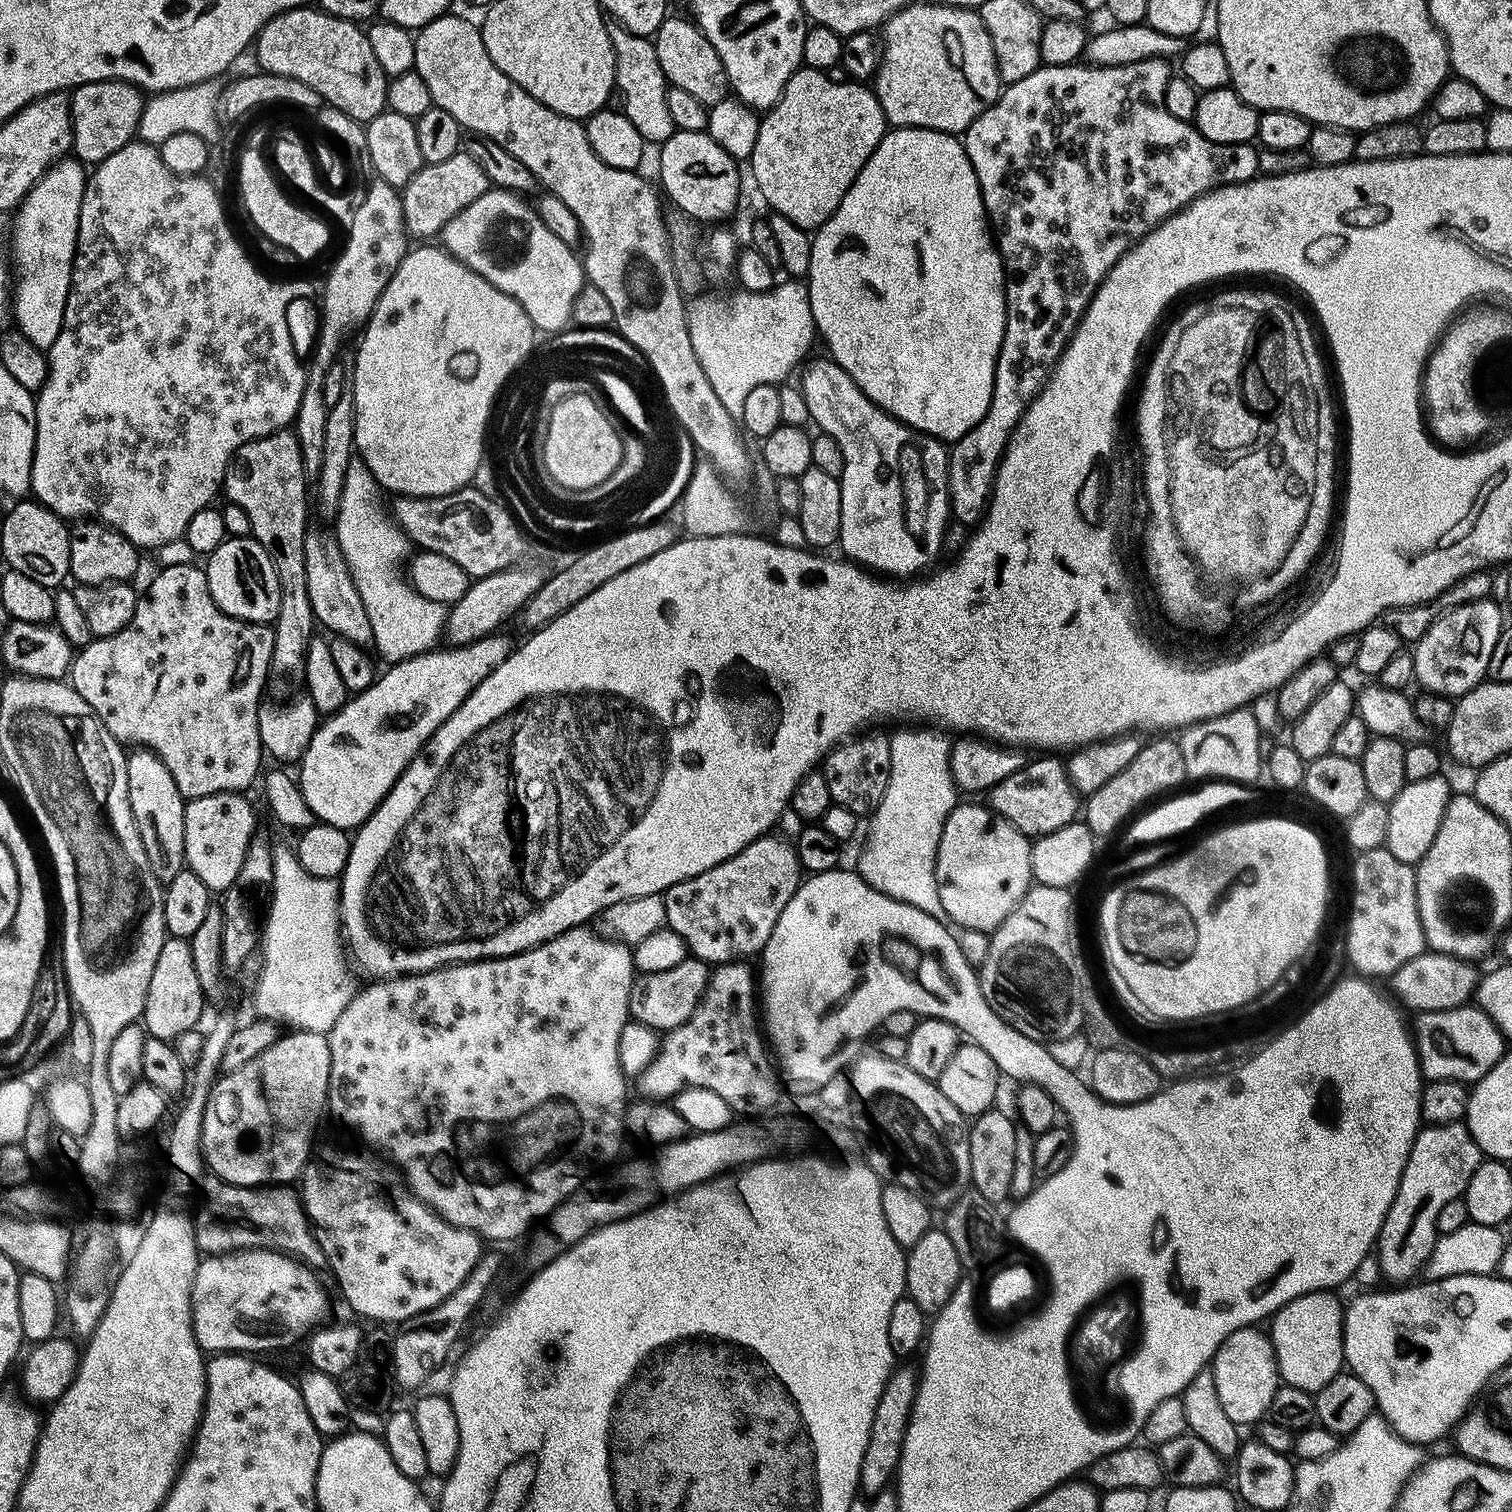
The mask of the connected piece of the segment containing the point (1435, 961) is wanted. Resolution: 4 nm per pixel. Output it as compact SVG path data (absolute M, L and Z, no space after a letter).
M1425 950L1391 975L1390 992L1405 1009L1413 1008L1416 1014L1463 1008L1476 995L1476 985L1481 977L1476 968L1477 965L1471 960L1459 960L1441 952Z

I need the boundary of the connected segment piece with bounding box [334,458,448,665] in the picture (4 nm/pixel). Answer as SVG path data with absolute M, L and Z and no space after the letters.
M353 458L342 486L334 535L354 578L354 586L358 586L358 594L362 594L362 606L366 606L366 614L370 614L370 630L374 630L372 644L380 651L381 658L393 665L411 662L414 657L425 655L429 651L427 648L435 646L436 639L441 639L444 631L448 608L441 601L426 598L412 589L404 569L410 556L409 538L392 519L380 495L382 489L374 474L363 460Z

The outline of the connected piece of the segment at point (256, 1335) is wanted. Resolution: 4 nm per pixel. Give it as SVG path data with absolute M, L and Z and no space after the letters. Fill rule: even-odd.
M252 1248L242 1252L224 1253L222 1256L205 1257L199 1264L195 1272L194 1282L191 1286L191 1320L192 1329L194 1330L195 1340L198 1342L203 1351L212 1354L260 1354L256 1352L268 1352L278 1348L286 1348L295 1344L296 1340L307 1337L318 1325L321 1325L328 1317L330 1310L330 1300L327 1292L318 1282L317 1276L309 1265L298 1261L295 1257L287 1253L278 1252L275 1249ZM270 1326L280 1328L279 1336L270 1336Z

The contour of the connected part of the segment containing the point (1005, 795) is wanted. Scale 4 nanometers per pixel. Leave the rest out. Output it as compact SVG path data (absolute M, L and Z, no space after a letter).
M1052 754L1041 756L1044 756L1041 760L1029 759L1023 768L1010 774L1010 778L1002 778L1002 782L989 788L986 793L987 807L1006 818L1006 822L1029 838L1045 836L1073 823L1082 808L1081 797L1070 782L1065 761L1055 760Z

